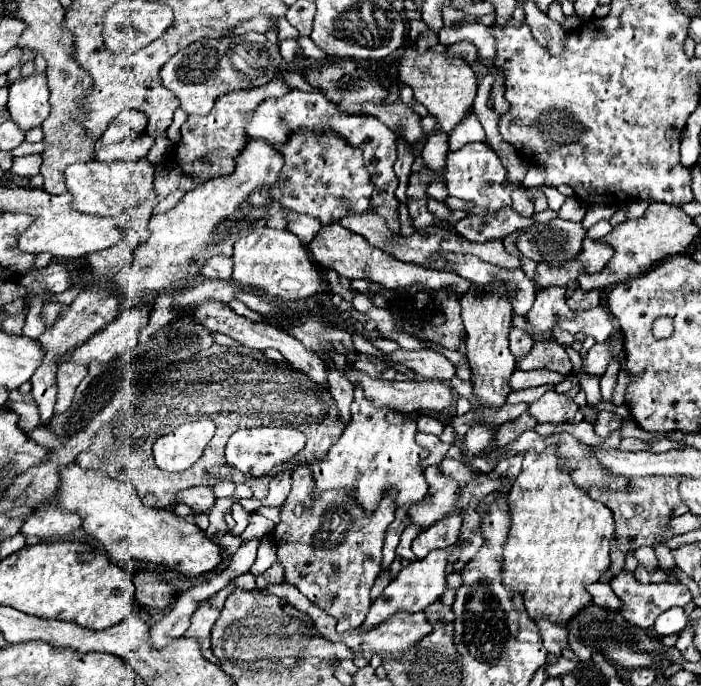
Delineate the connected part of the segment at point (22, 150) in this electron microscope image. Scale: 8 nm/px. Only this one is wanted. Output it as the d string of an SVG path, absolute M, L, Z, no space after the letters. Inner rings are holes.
M24 141L21 145L11 150L11 155L14 158L22 157L24 155L44 153L44 149L46 149L44 141L40 141L40 143L28 143L28 141Z

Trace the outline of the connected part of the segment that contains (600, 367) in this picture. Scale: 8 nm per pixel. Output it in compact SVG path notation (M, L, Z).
M612 339L604 341L604 343L596 343L588 353L586 353L586 359L582 361L582 371L584 373L590 373L590 375L602 375L608 367L608 363L616 359L612 355Z

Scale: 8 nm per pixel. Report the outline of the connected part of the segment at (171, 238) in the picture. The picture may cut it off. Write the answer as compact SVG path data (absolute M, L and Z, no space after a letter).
M248 137L248 143L236 157L234 173L212 179L196 191L188 191L176 207L150 217L150 237L138 245L132 263L114 275L114 289L130 299L156 295L162 289L182 289L186 281L200 275L200 265L208 257L230 257L232 245L238 239L266 225L266 221L282 209L282 185L278 181L282 161L282 153L270 143Z

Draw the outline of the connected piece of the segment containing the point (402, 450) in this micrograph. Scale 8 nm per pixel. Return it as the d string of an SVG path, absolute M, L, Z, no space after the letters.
M354 387L352 417L342 437L330 447L324 461L308 465L316 479L316 493L326 489L352 489L356 491L358 503L366 511L374 511L386 489L398 489L398 507L418 503L428 493L428 483L420 461L428 457L428 451L414 441L416 425L410 413L400 413L386 405L374 407L374 401L366 399L362 387Z

